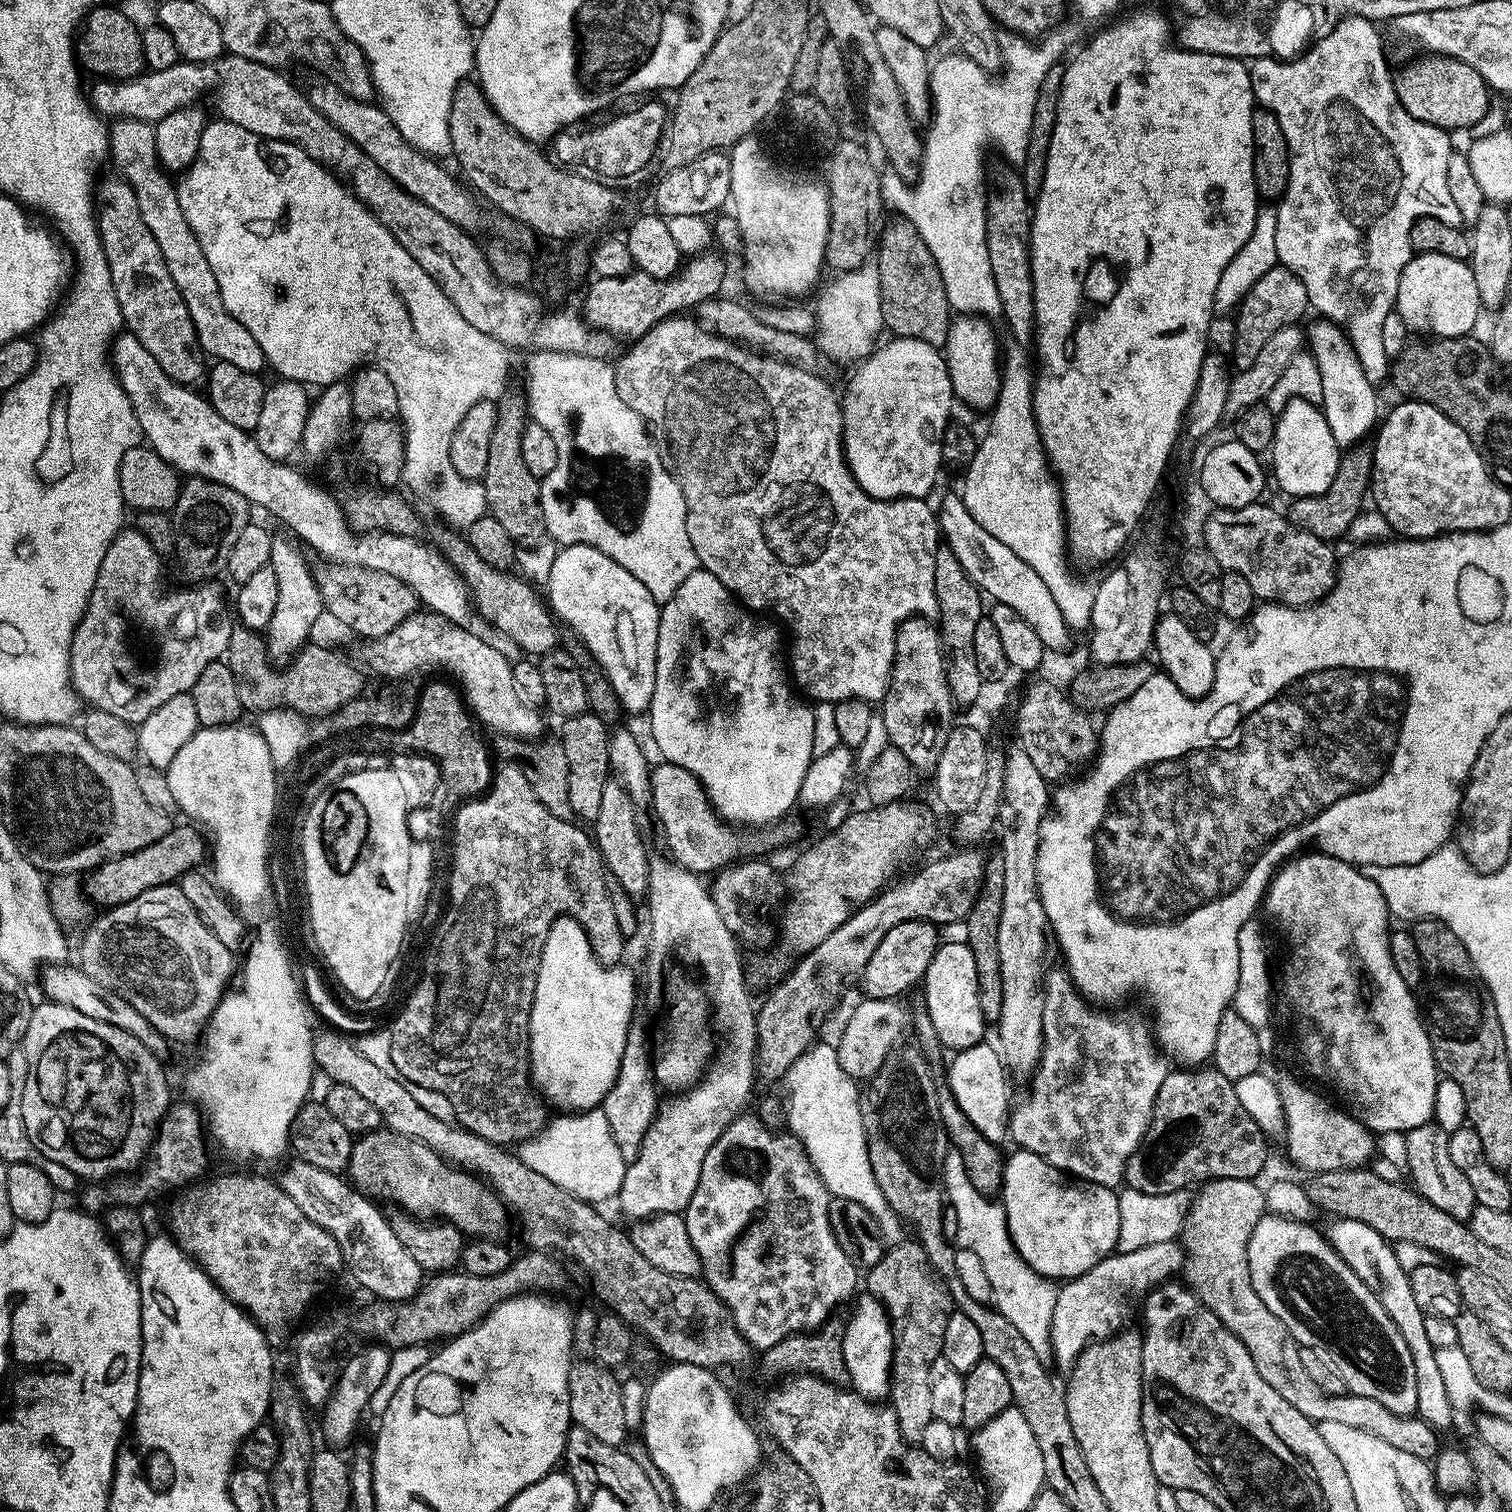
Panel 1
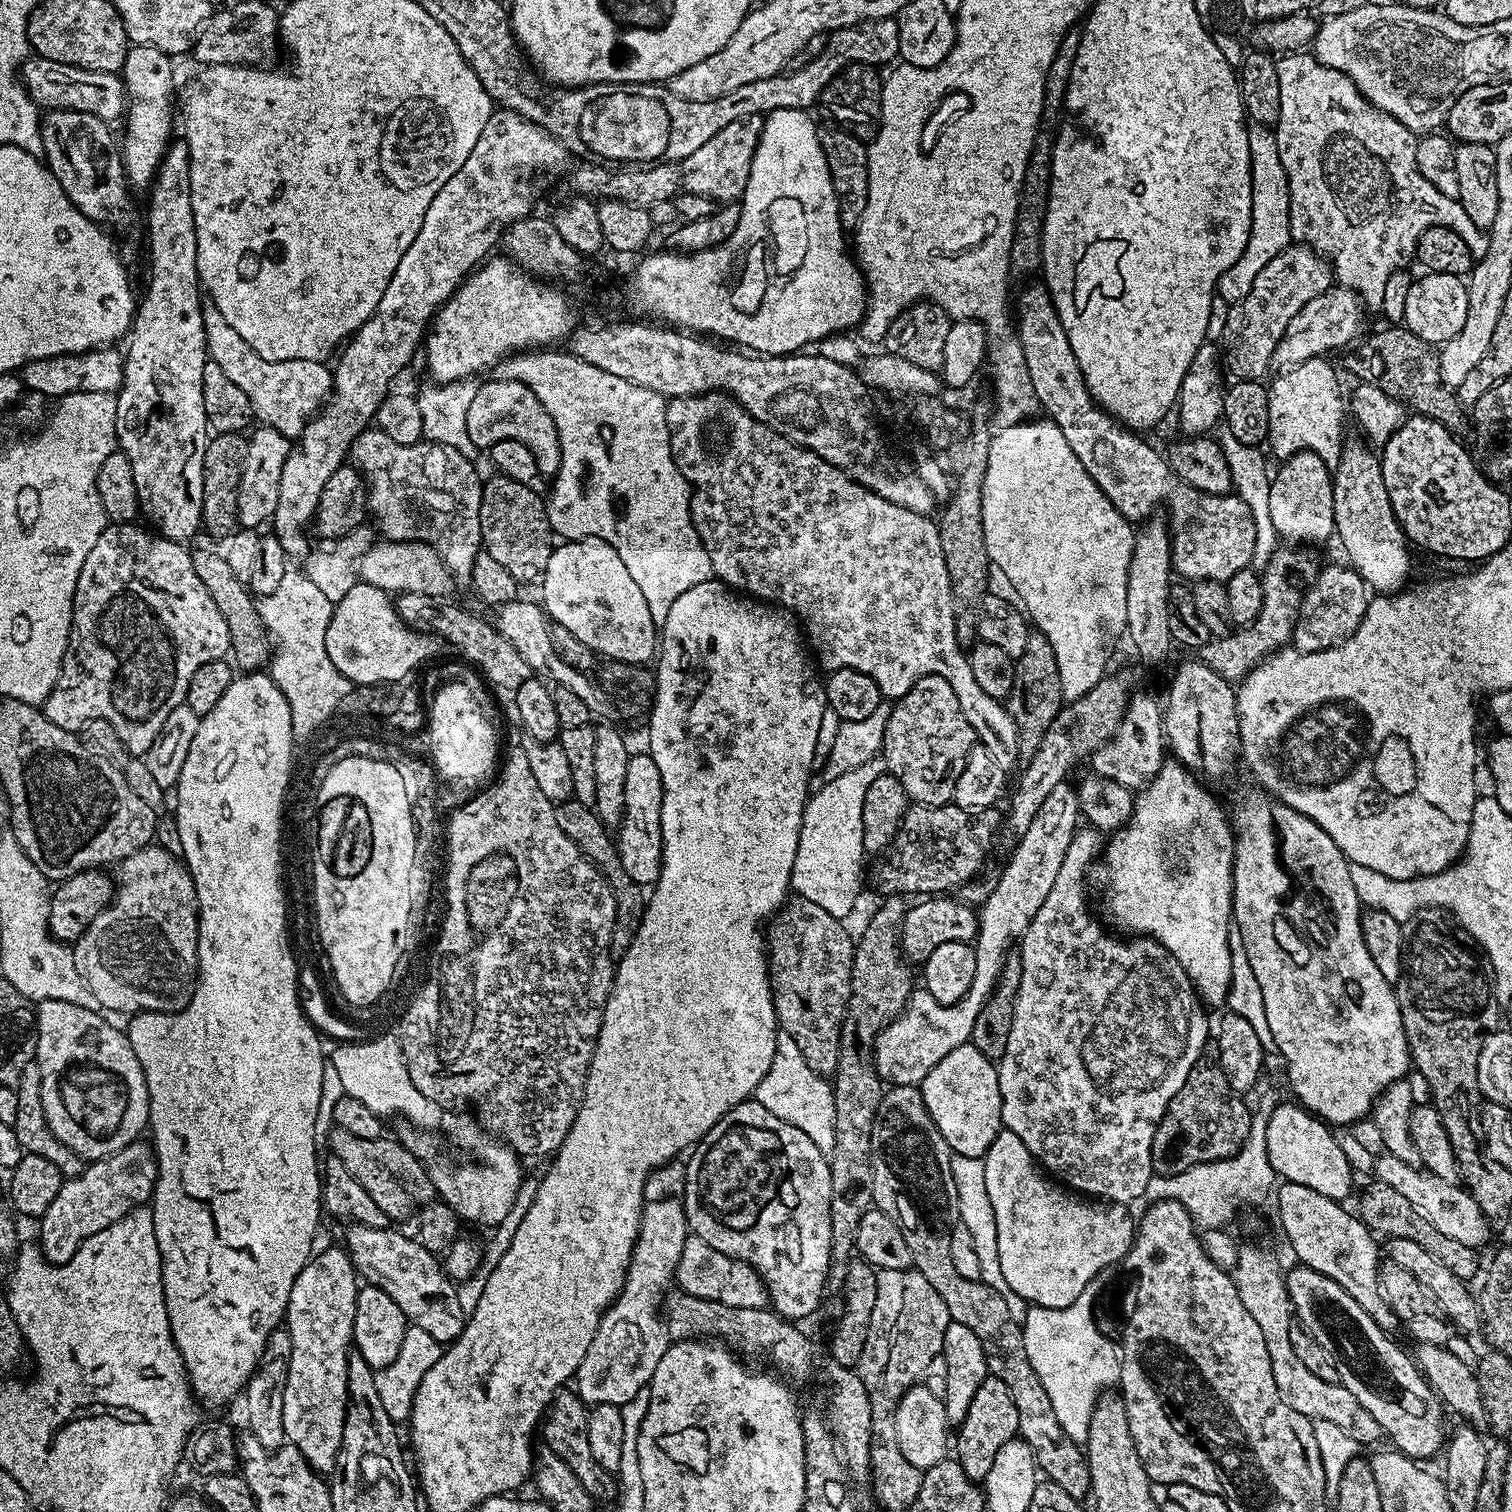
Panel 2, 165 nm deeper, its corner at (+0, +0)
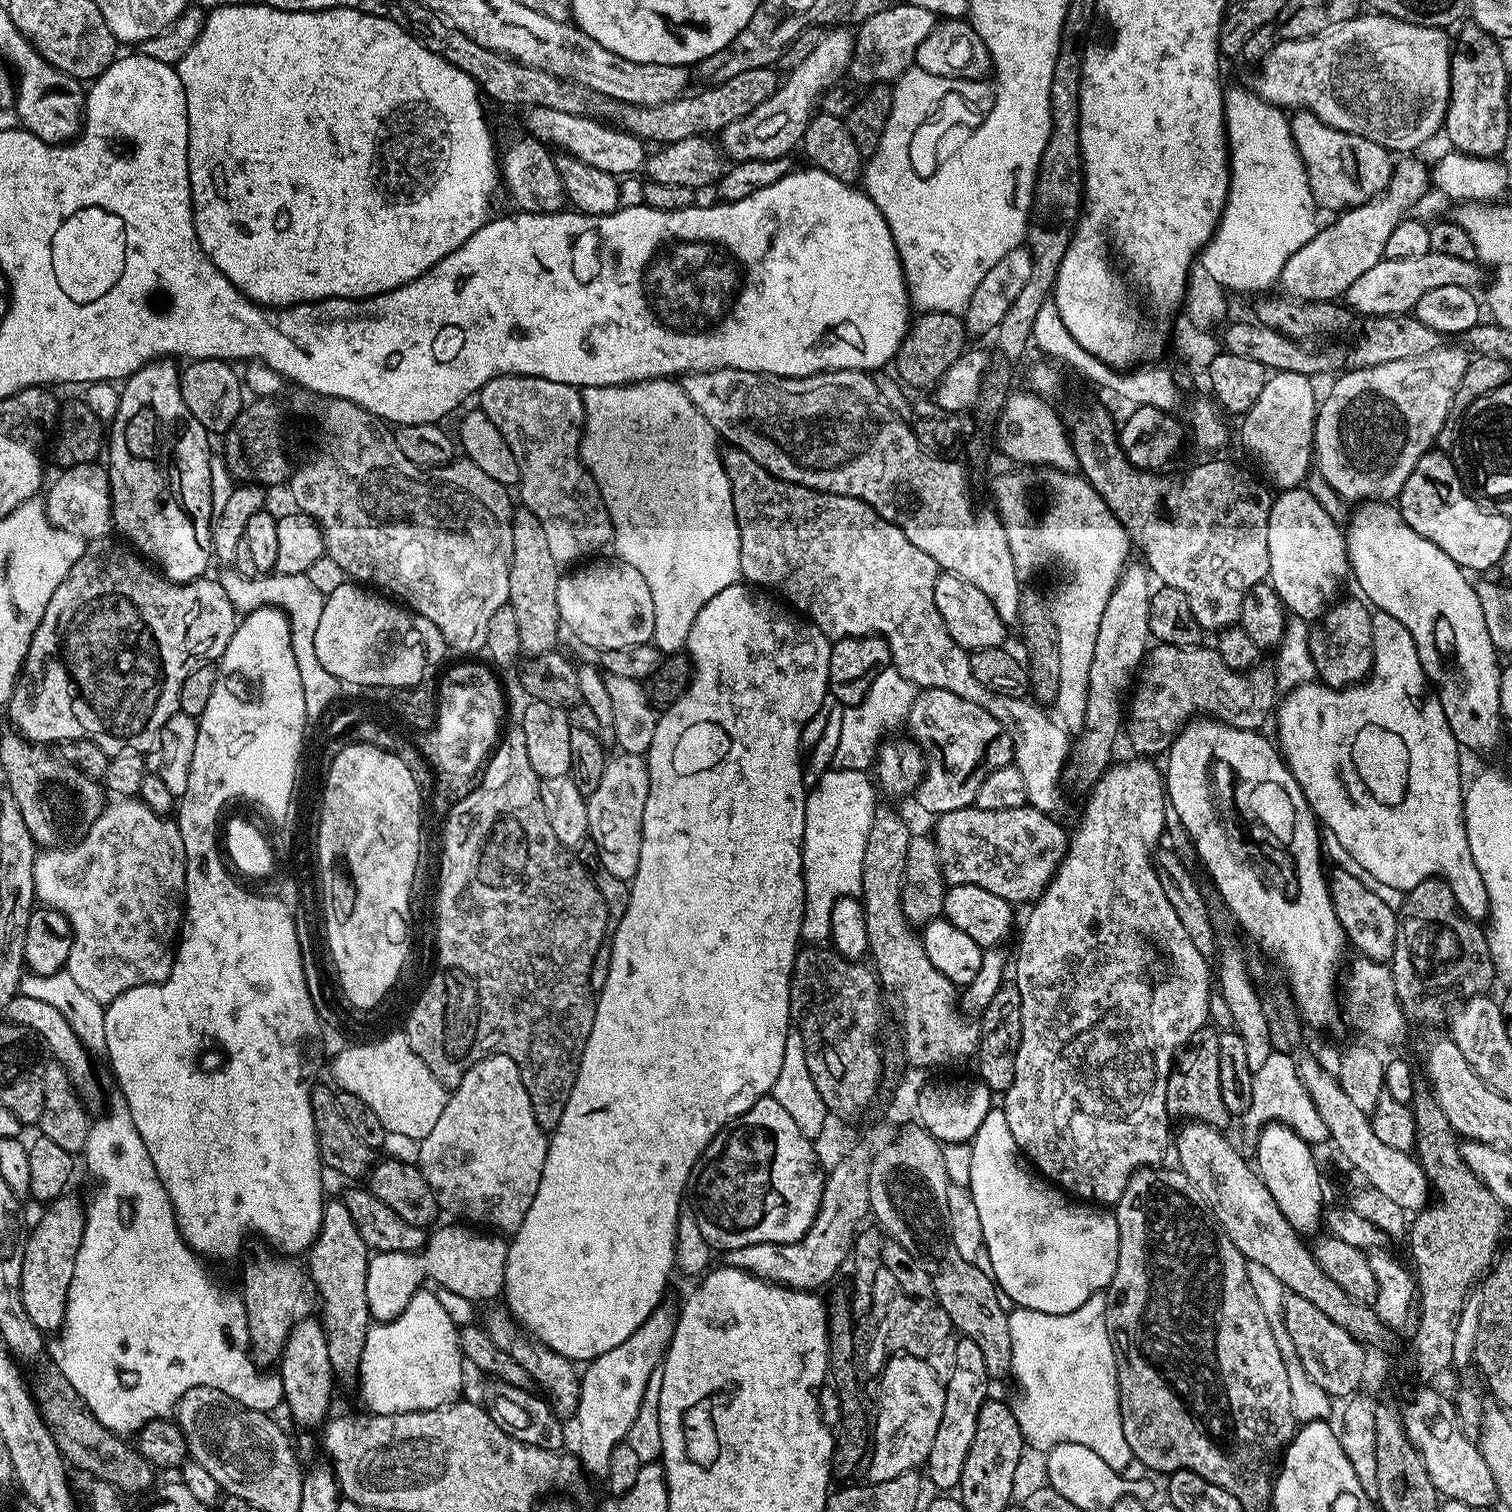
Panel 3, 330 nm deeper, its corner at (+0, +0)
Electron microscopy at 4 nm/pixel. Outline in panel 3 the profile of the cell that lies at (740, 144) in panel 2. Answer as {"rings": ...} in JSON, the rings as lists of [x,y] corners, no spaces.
{"rings":[[[844,26],[829,27],[821,35],[818,46],[814,46],[814,51],[810,53],[810,58],[804,59],[793,72],[787,73],[785,80],[788,81],[785,84],[783,81],[777,87],[776,92],[770,94],[770,98],[766,98],[766,102],[762,102],[762,106],[750,110],[750,114],[746,114],[746,118],[738,118],[738,122],[730,122],[730,126],[726,126],[718,133],[718,143],[729,161],[782,158],[783,156],[795,153],[795,148],[797,151],[798,145],[803,141],[806,134],[806,126],[817,111],[825,90],[837,83],[848,71],[848,63],[852,60],[854,36],[851,31],[847,32],[847,30],[849,31]]]}

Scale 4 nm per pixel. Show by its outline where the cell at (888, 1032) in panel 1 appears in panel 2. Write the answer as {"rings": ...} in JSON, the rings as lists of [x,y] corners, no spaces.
{"rings":[[[1065,782],[1050,790],[1046,802],[1042,802],[1038,814],[1034,814],[1034,822],[1026,826],[1026,834],[1015,841],[1016,849],[1004,873],[995,877],[994,890],[979,909],[974,941],[976,973],[968,993],[958,1002],[943,1004],[927,988],[917,987],[900,1015],[878,1034],[872,1056],[876,1060],[876,1072],[889,1085],[920,1085],[926,1074],[930,1074],[930,1070],[950,1054],[950,1050],[971,1041],[974,1021],[982,1006],[986,1006],[986,998],[992,996],[1005,958],[1014,942],[1023,937],[1034,914],[1038,914],[1038,906],[1046,902],[1046,894],[1050,894],[1050,886],[1054,886],[1054,878],[1058,878],[1062,858],[1066,858],[1066,850],[1070,850],[1070,842],[1081,823],[1080,793],[1070,785]]]}

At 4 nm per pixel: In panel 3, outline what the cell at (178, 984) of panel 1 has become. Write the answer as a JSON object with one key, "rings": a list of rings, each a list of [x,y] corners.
{"rings":[[[116,798],[105,803],[88,833],[67,846],[41,851],[34,862],[36,900],[61,912],[72,927],[66,970],[90,998],[105,1006],[126,990],[168,980],[176,960],[185,882],[186,846],[182,846],[175,819],[159,816],[139,798]]]}

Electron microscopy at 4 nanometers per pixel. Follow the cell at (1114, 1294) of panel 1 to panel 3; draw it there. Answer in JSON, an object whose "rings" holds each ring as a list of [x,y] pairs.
{"rings":[[[1095,1292],[1077,1310],[1066,1315],[1043,1314],[1029,1308],[1011,1309],[1010,1322],[1012,1378],[1025,1397],[1013,1399],[1012,1413],[1018,1419],[1025,1443],[1048,1453],[1062,1443],[1082,1444],[1098,1454],[1117,1474],[1123,1473],[1134,1457],[1122,1434],[1120,1385],[1117,1382],[1116,1349],[1111,1329],[1106,1326],[1104,1292]]]}

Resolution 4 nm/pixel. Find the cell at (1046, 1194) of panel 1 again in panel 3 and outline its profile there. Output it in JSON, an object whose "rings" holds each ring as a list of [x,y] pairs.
{"rings":[[[1003,1107],[990,1109],[970,1143],[972,1153],[968,1189],[974,1198],[974,1207],[978,1209],[978,1218],[982,1221],[984,1251],[990,1258],[990,1275],[996,1281],[997,1289],[1009,1301],[1012,1299],[1012,1304],[1017,1308],[1052,1315],[1070,1314],[1095,1292],[1104,1292],[1118,1266],[1118,1222],[1115,1211],[1091,1202],[1077,1202],[1039,1175],[1031,1176],[1024,1169],[1025,1161],[1014,1142],[1014,1134],[1010,1134],[1010,1122],[1006,1122]]]}

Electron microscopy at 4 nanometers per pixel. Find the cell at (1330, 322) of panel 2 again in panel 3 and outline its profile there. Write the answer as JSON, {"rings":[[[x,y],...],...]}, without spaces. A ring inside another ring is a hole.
{"rings":[[[1427,252],[1422,258],[1394,258],[1393,260],[1382,259],[1354,286],[1344,291],[1342,300],[1353,313],[1361,312],[1361,317],[1373,316],[1402,316],[1411,313],[1416,307],[1418,298],[1437,286],[1462,286],[1463,288],[1475,289],[1480,280],[1482,268],[1479,263],[1453,258],[1447,254]],[[1356,311],[1356,312],[1355,312]]]}

